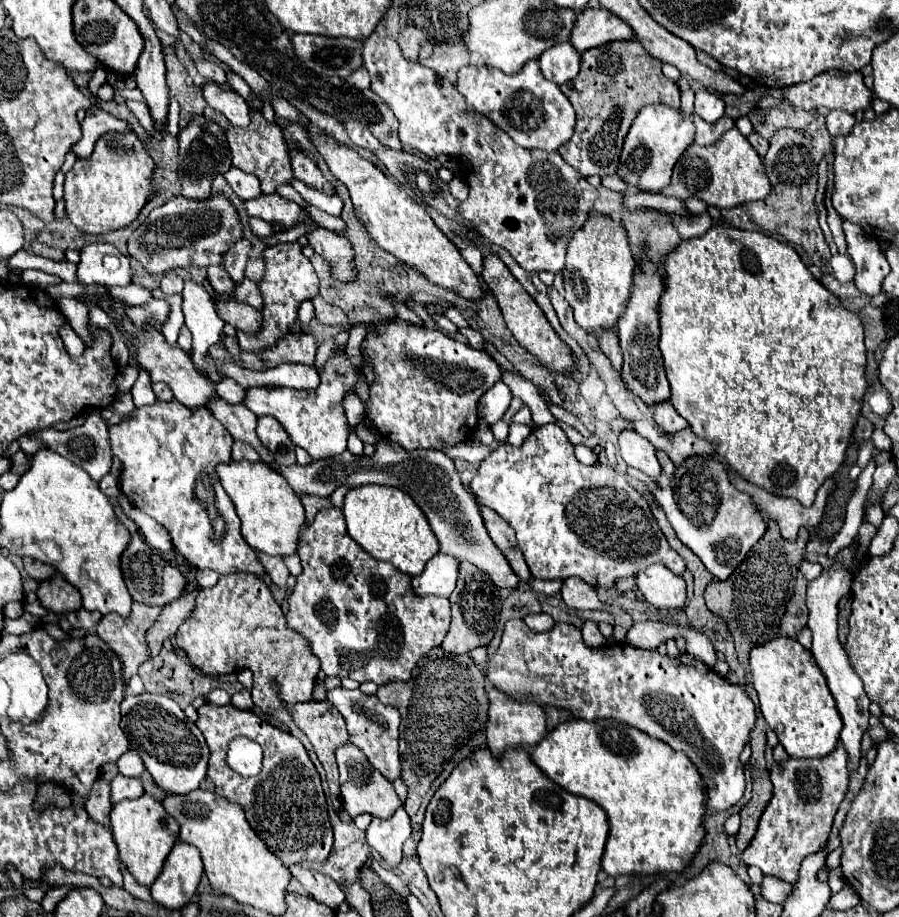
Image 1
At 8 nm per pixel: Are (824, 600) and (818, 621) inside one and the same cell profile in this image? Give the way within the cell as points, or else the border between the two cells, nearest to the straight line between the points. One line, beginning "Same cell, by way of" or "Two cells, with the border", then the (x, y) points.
Same cell, by way of (824, 611)

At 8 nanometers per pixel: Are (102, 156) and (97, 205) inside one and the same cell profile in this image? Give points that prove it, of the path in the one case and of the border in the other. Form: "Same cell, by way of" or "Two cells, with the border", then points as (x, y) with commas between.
Same cell, by way of (102, 166), (100, 177), (102, 190)

